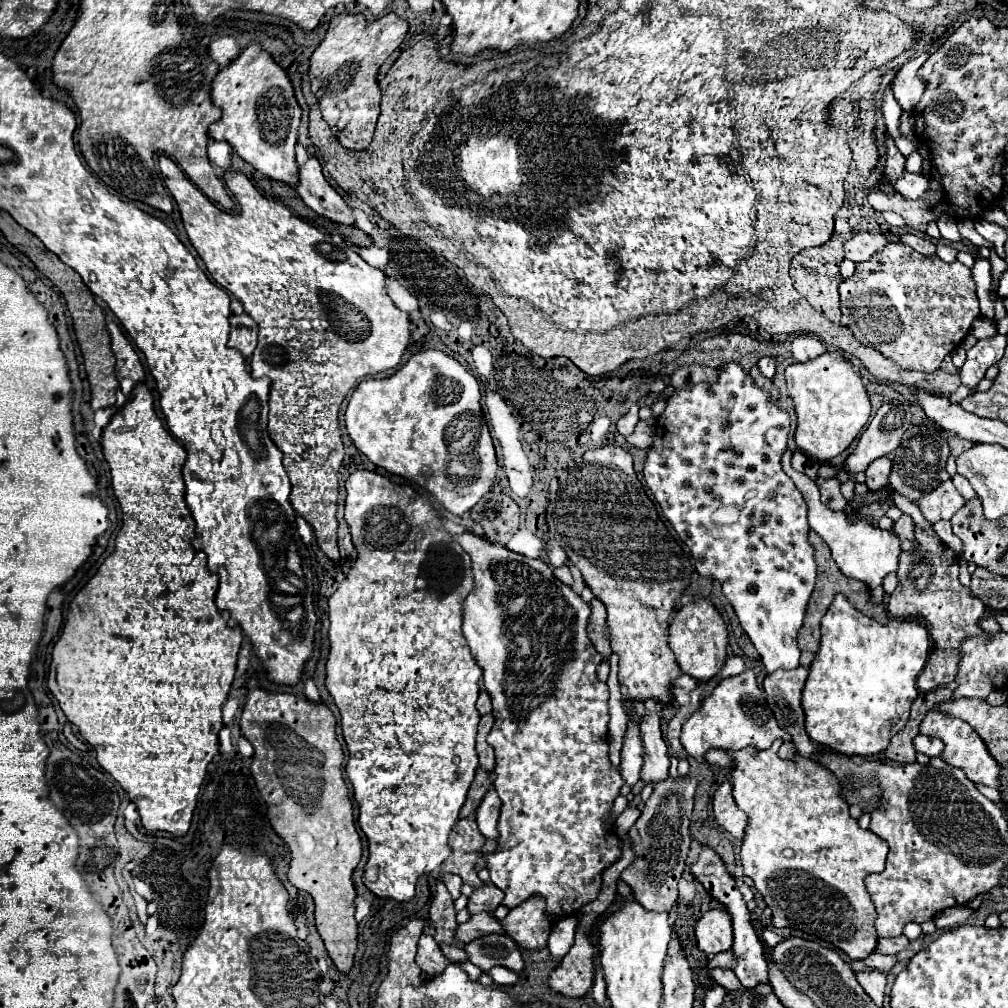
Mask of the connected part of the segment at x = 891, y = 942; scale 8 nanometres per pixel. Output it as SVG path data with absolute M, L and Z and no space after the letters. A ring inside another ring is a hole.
M900 935L896 939L880 939L878 941L878 953L884 953L884 955L896 955L900 951L904 951L908 947L910 939L906 935Z

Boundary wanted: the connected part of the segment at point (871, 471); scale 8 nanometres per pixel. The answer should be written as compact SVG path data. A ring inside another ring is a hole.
M886 457L872 461L872 465L868 465L868 469L866 469L866 481L864 481L868 491L878 491L878 489L886 487L890 469L892 469L892 461Z

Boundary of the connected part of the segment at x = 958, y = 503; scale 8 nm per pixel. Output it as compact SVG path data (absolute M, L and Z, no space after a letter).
M946 481L942 485L938 485L938 489L934 489L932 493L924 495L918 501L918 507L922 511L922 515L930 521L936 523L940 519L952 519L952 515L964 507L964 497L956 491L952 481Z

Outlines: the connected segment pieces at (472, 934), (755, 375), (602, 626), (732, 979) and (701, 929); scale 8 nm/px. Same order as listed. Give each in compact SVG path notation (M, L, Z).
M474 913L474 915L470 915L470 919L466 923L458 925L454 939L460 943L468 943L468 941L474 941L476 937L482 937L488 933L504 933L500 929L500 921L496 921L490 913Z
M754 365L754 367L750 369L750 375L752 375L752 379L754 379L754 381L756 381L756 383L758 383L760 387L764 387L764 389L768 389L768 391L772 393L772 397L774 397L774 399L778 399L779 392L777 388L774 386L774 383L770 381L770 379L766 379L766 377L764 377L764 375L760 373L760 369L758 369L758 365Z
M592 599L590 607L592 607L592 615L588 619L588 637L600 655L610 657L612 649L608 645L608 629L606 629L606 621L604 621L604 603L598 599Z
M714 967L712 971L708 971L710 977L718 983L718 985L724 985L724 989L736 989L738 987L738 981L736 981L736 975L730 971L730 969L724 969L724 967Z
M724 909L706 911L696 923L698 949L706 955L718 955L732 949L732 921Z

